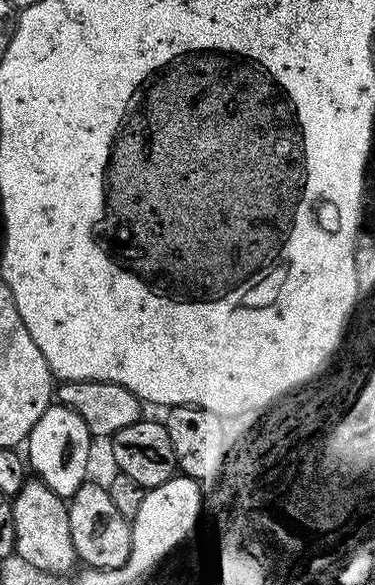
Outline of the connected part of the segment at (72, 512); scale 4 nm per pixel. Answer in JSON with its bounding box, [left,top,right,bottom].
[68,483,132,568]

